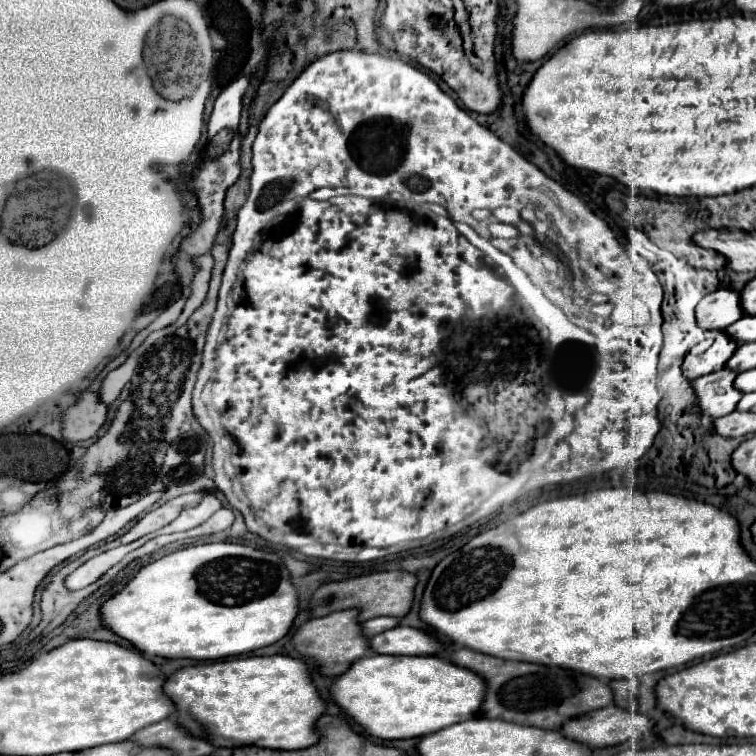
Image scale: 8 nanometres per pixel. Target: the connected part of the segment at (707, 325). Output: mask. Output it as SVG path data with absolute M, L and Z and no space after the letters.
M718 289L708 293L696 307L696 319L702 329L726 329L744 317L740 291Z

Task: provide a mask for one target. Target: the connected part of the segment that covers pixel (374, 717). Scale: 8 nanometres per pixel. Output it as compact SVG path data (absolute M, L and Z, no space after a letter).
M370 655L352 663L352 667L340 675L330 693L334 701L348 711L370 735L380 739L412 739L436 733L448 725L454 725L464 719L472 719L482 703L482 693L486 693L486 681L470 669L458 669L450 665L450 659L436 655L428 657L406 657L406 655Z

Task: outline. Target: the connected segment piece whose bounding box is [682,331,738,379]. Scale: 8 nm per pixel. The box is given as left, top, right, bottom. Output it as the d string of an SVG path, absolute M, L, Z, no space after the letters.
M708 331L708 339L712 339L712 345L704 353L700 353L694 363L682 365L686 377L696 379L722 369L726 361L734 355L734 349L738 349L738 343L730 339L726 331Z

